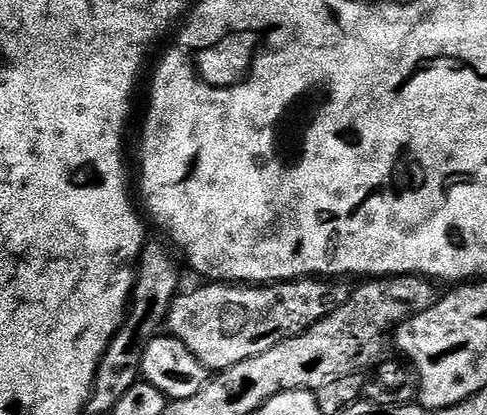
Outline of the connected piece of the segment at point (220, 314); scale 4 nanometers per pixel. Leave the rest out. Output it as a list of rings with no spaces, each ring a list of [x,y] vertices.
[[[316,277],[272,285],[201,283],[198,289],[182,292],[173,300],[167,329],[207,371],[230,369],[235,363],[243,363],[243,359],[255,359],[255,355],[298,337],[331,315],[335,306],[347,303],[351,289],[345,285],[348,284]]]

